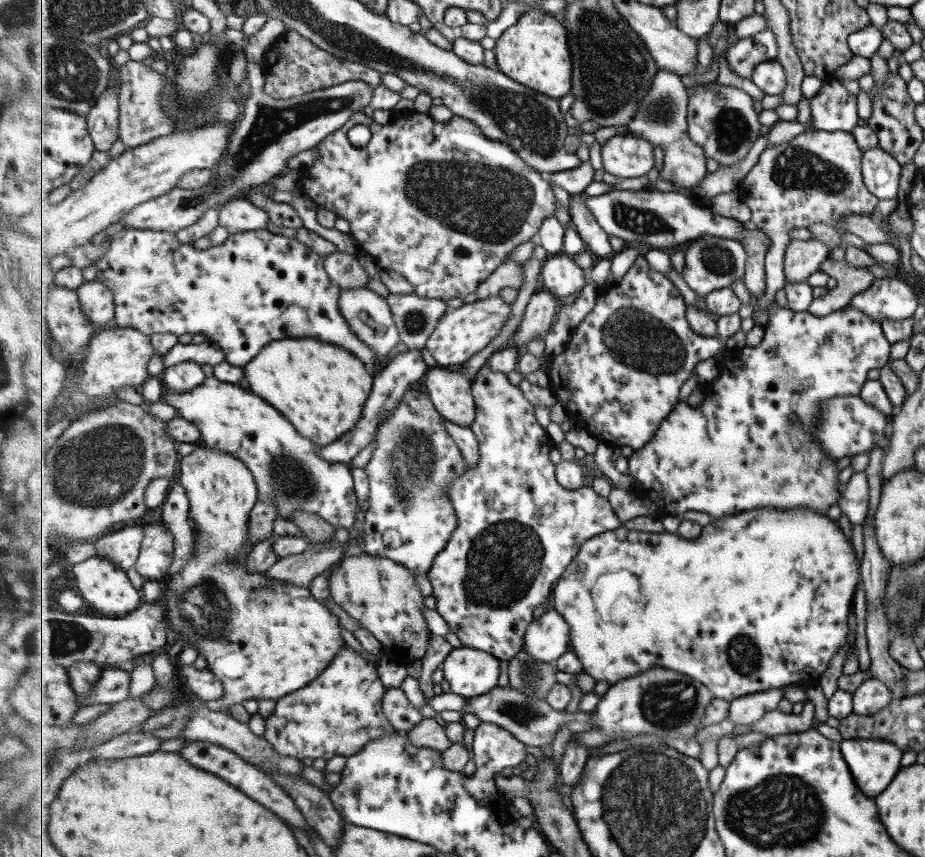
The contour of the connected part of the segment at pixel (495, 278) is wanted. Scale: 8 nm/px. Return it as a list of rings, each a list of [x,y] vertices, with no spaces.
[[[515,259],[505,261],[497,270],[476,290],[477,300],[498,295],[503,288],[517,288],[524,284],[524,270]]]

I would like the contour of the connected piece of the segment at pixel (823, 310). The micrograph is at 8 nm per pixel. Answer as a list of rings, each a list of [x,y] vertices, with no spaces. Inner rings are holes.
[[[827,258],[818,264],[818,272],[824,271],[836,280],[835,287],[823,296],[810,300],[806,311],[816,317],[833,313],[848,305],[848,302],[860,292],[867,290],[875,277],[864,267],[848,266],[847,263],[831,261]]]

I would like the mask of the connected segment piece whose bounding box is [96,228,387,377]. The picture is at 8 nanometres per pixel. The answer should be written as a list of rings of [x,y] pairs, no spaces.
[[[126,228],[111,238],[111,244],[96,266],[98,279],[115,293],[116,317],[112,326],[136,328],[149,336],[159,333],[207,335],[220,346],[227,361],[241,368],[271,342],[290,338],[318,338],[347,348],[366,364],[374,377],[387,367],[383,359],[356,336],[343,316],[339,304],[343,289],[328,275],[325,256],[295,238],[264,229],[231,235],[225,244],[203,250],[192,243],[183,244],[178,234]]]

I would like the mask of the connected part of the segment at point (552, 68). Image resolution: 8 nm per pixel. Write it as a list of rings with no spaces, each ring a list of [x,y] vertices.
[[[529,10],[515,26],[507,29],[496,40],[493,48],[500,72],[517,80],[519,84],[533,88],[551,98],[563,98],[571,94],[574,76],[574,60],[570,49],[568,29],[563,28],[560,17],[545,10]]]

